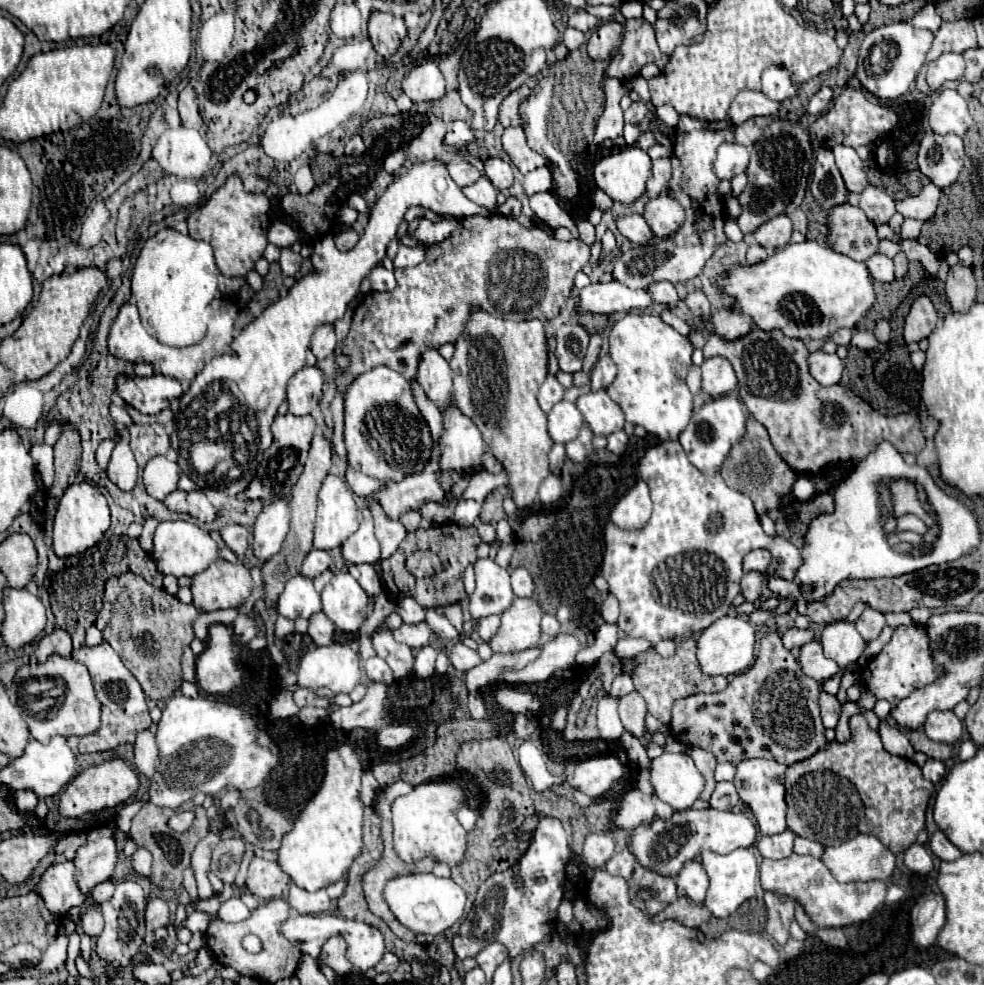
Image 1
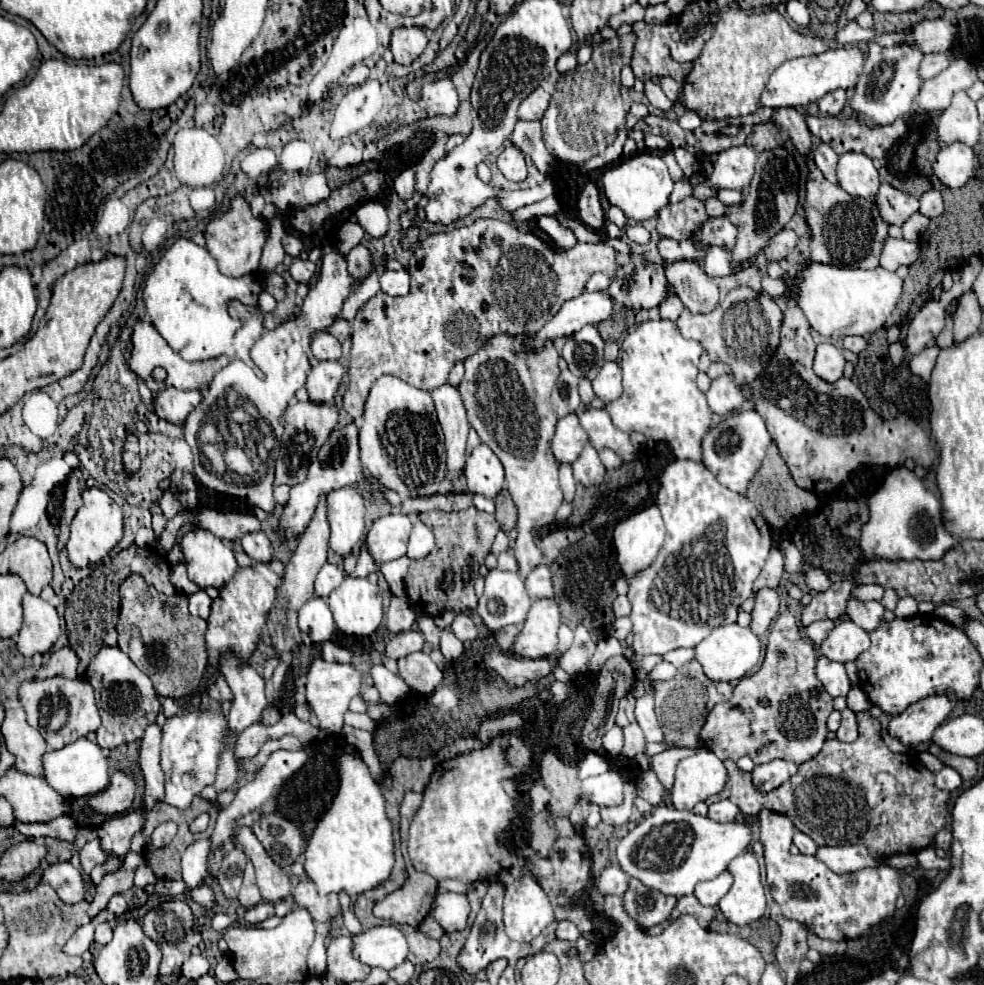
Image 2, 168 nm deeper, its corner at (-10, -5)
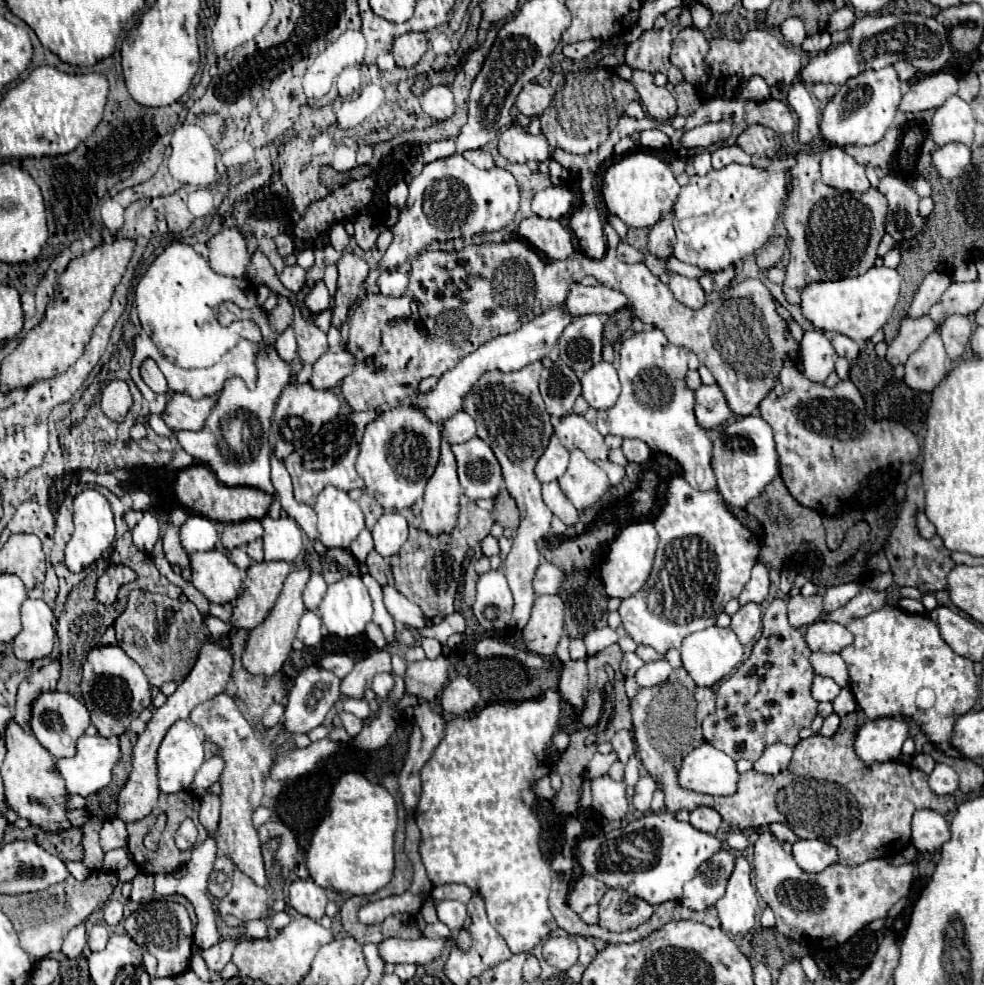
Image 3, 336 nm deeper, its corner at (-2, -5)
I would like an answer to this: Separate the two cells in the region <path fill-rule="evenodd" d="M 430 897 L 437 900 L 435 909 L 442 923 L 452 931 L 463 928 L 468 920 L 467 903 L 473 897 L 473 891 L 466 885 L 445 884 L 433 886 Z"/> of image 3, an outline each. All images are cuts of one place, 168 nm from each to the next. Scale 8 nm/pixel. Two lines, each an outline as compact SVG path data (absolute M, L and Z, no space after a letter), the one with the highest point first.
M445 884L440 886L433 886L433 891L431 891L430 897L440 901L456 900L467 904L468 901L470 901L470 898L473 897L473 891L466 887L466 885Z
M437 900L435 903L438 919L450 930L463 928L468 920L467 904L456 900Z

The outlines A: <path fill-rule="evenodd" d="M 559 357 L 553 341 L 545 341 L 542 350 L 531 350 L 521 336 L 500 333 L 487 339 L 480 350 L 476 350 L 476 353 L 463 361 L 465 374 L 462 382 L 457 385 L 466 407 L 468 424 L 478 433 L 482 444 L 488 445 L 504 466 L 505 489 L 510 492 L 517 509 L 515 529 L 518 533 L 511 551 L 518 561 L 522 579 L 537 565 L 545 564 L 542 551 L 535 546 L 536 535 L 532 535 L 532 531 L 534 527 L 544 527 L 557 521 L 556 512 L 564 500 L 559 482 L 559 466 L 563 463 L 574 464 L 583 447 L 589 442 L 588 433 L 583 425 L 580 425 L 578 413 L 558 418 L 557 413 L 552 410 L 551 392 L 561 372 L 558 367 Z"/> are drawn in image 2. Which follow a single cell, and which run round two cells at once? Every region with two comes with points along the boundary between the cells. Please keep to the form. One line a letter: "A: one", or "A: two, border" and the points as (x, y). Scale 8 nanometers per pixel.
A: two, border (559, 418), (554, 427), (550, 447), (553, 456), (560, 464)

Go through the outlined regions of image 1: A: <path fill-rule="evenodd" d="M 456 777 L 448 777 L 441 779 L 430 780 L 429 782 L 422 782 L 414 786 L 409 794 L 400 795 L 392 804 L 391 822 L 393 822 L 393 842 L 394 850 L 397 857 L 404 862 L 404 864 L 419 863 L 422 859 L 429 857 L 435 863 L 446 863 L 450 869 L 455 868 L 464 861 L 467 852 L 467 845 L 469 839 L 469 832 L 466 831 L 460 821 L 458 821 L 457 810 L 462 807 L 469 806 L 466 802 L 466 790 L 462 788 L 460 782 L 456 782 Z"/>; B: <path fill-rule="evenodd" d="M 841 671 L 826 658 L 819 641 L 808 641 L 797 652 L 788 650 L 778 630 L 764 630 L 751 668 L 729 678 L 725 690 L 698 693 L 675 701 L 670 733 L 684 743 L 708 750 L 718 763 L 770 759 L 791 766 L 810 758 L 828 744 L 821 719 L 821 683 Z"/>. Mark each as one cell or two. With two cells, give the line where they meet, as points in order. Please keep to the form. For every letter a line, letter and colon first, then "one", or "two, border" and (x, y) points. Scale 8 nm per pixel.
A: one
B: two, border (797, 656), (796, 659), (800, 668), (820, 683)

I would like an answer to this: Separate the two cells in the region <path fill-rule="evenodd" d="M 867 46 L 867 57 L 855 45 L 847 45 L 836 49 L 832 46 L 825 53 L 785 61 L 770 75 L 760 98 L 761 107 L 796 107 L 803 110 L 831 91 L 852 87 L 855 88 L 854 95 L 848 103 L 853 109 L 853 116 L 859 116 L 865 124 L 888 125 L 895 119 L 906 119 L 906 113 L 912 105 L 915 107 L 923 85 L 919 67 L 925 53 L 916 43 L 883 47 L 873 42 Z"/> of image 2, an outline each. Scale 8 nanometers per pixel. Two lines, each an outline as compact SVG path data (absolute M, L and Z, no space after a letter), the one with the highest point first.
M878 42L868 43L867 57L863 65L863 72L858 78L853 96L849 98L849 105L853 109L853 116L859 116L865 124L888 125L895 119L906 119L906 113L916 105L923 80L919 74L919 67L925 57L919 45L903 44L883 47Z
M855 45L841 46L818 55L809 55L790 59L777 67L762 92L760 98L761 107L796 107L804 109L807 105L819 101L824 95L836 89L848 90L855 88L858 78L863 72L865 53Z

